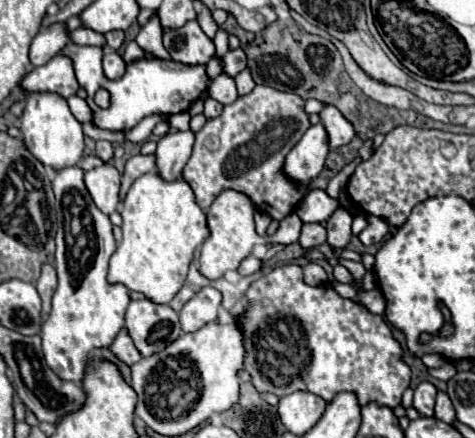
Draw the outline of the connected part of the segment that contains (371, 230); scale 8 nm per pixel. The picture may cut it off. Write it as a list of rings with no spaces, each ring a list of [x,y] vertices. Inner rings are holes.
[[[367,215],[367,219],[369,219],[367,229],[363,229],[363,231],[359,233],[359,241],[361,241],[365,247],[379,243],[379,241],[387,235],[387,231],[389,231],[389,223],[387,223],[385,219],[379,219],[379,217],[373,217],[373,215]]]

